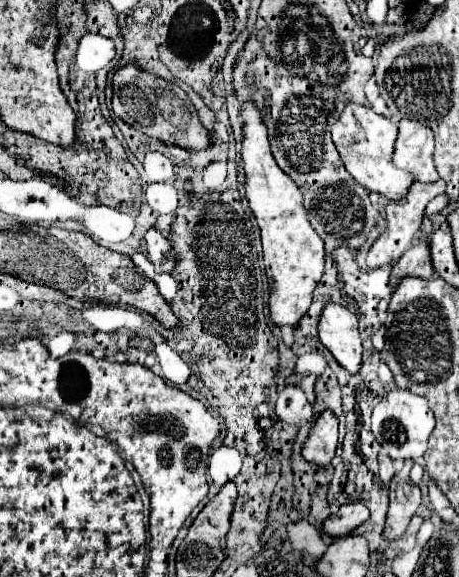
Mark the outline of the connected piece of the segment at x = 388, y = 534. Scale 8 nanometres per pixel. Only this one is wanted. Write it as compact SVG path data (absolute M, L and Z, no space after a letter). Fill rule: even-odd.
M406 461L404 467L390 481L390 509L384 525L384 539L398 539L406 531L412 515L420 505L420 489L410 479L412 461Z

